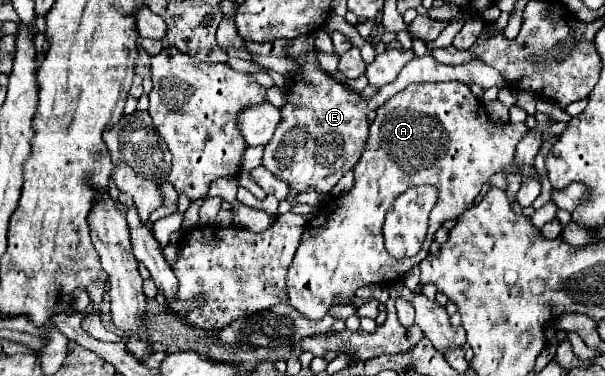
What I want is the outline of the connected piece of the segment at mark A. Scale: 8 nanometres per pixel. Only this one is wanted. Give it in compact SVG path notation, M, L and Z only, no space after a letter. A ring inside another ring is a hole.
M450 81L450 83L424 83L424 85L408 85L404 91L396 93L388 99L378 111L376 119L370 125L370 137L358 167L354 169L354 187L340 195L334 203L328 201L318 209L318 215L306 225L300 247L294 255L294 261L288 269L288 297L290 305L298 309L308 319L322 319L332 307L334 297L340 299L342 305L350 303L356 295L358 287L374 285L374 283L392 283L408 273L414 265L418 265L430 251L430 243L434 241L434 233L446 219L460 217L476 199L482 185L494 175L508 171L514 165L516 145L528 133L524 123L516 125L496 125L488 119L484 105L474 99L468 85ZM412 185L432 185L438 189L438 200L429 215L429 226L426 241L418 255L396 259L388 255L382 239L382 223L386 211L392 207L394 199L402 195Z

